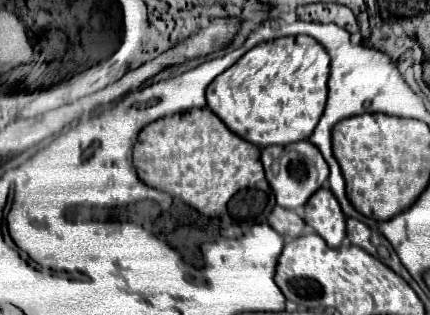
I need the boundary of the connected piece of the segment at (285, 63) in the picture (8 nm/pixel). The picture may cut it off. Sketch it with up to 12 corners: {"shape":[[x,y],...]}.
{"shape":[[264,41],[208,85],[208,109],[258,147],[308,139],[330,57]]}

